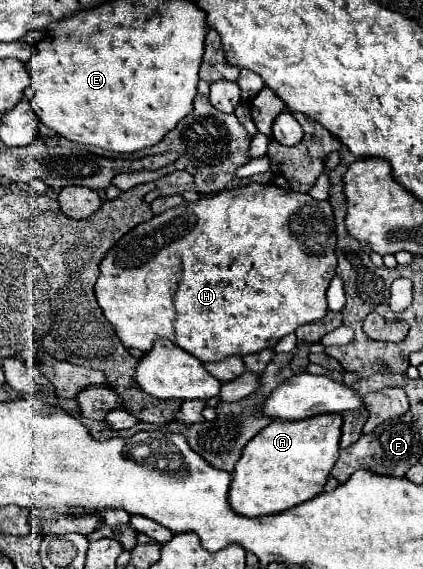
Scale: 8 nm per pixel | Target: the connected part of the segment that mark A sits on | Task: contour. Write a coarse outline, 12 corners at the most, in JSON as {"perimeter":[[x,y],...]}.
{"perimeter":[[341,414],[271,422],[229,488],[241,516],[317,496],[339,458]]}

